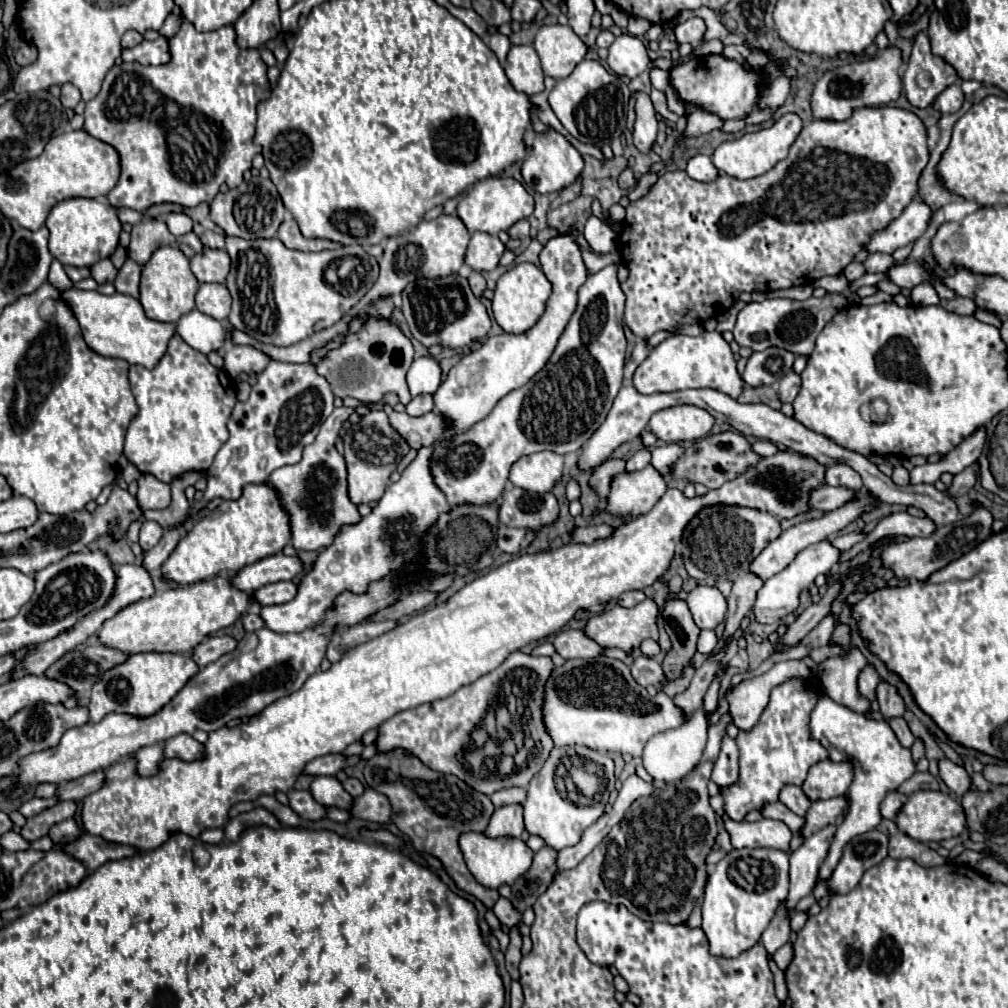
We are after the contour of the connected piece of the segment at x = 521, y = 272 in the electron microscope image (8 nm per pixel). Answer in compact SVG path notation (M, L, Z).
M516 264L508 272L504 272L496 282L494 298L492 298L494 320L508 334L522 334L538 322L550 292L552 292L552 286L536 264Z

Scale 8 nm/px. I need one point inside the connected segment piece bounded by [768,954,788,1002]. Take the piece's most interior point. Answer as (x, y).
(781, 991)

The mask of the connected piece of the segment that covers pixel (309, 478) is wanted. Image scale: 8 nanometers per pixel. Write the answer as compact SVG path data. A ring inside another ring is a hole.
M346 406L334 408L330 418L322 424L314 444L306 446L302 460L294 466L284 466L274 470L268 480L278 490L282 506L290 514L292 544L296 550L322 550L332 544L342 524L354 524L360 520L356 506L348 498L344 458L334 448L338 432L352 412L354 408L346 408Z

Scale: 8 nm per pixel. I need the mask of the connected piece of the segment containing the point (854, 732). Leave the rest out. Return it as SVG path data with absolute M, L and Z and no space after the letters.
M822 696L814 706L814 710L810 712L808 726L812 738L822 742L832 762L850 762L854 766L854 780L850 786L850 810L834 834L826 862L818 870L818 880L826 882L830 880L832 872L840 862L846 842L850 842L858 834L874 830L880 824L882 820L880 802L890 790L896 790L904 780L908 780L916 772L916 764L912 762L910 750L900 746L888 722L868 720L864 714L858 714L842 704L836 704L828 696Z

